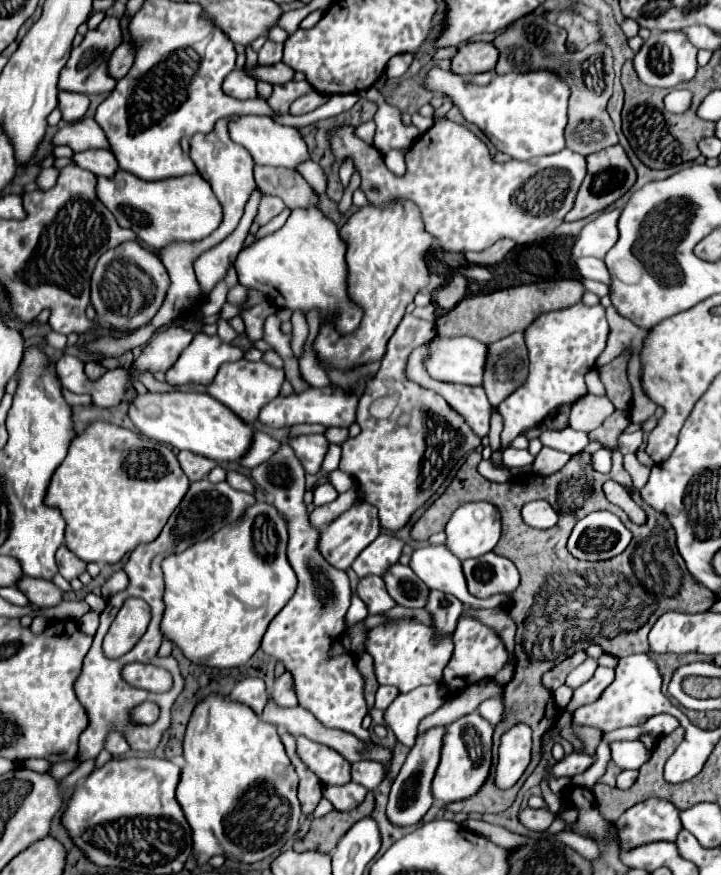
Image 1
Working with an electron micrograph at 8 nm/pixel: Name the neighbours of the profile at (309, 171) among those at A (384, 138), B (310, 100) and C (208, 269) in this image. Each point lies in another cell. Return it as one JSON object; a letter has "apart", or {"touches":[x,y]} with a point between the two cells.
{"A":"apart","B":"apart","C":"apart"}

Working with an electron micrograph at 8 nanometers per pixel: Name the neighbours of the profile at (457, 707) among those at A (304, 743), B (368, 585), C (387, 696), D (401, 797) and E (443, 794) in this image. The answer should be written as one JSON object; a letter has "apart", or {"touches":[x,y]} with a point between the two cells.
{"A":"apart","B":"apart","C":"apart","D":{"touches":[432,727]},"E":{"touches":[461,717]}}

